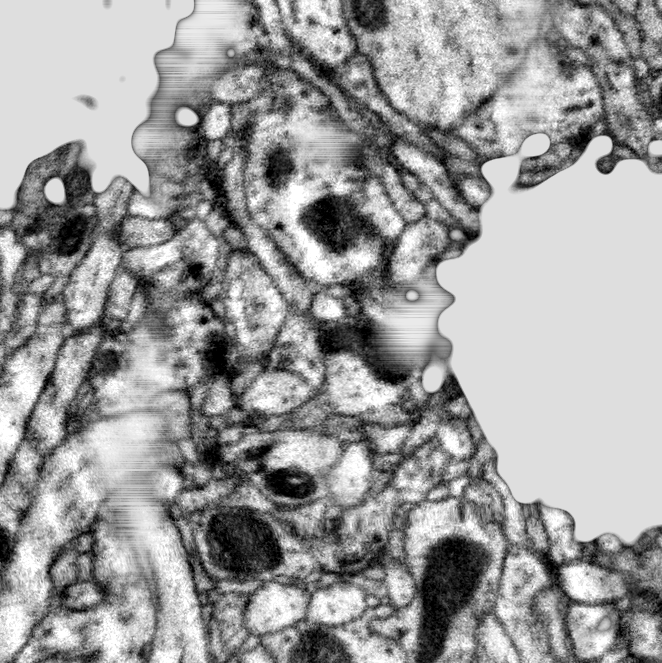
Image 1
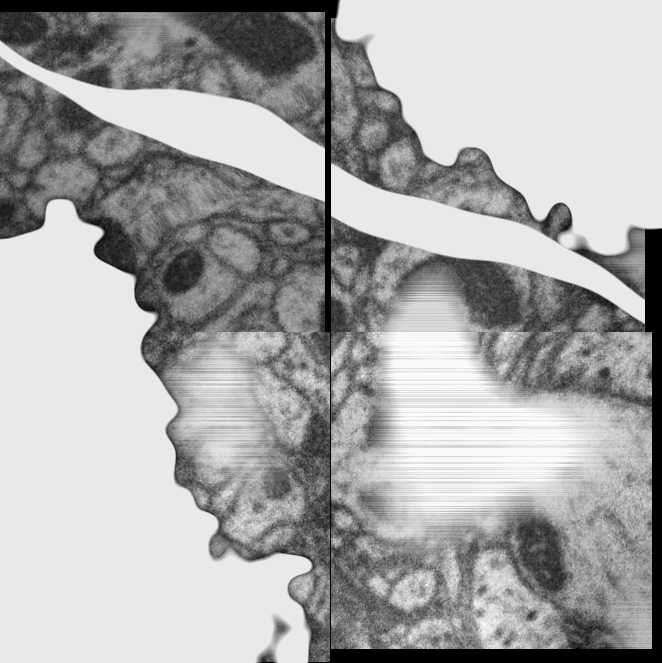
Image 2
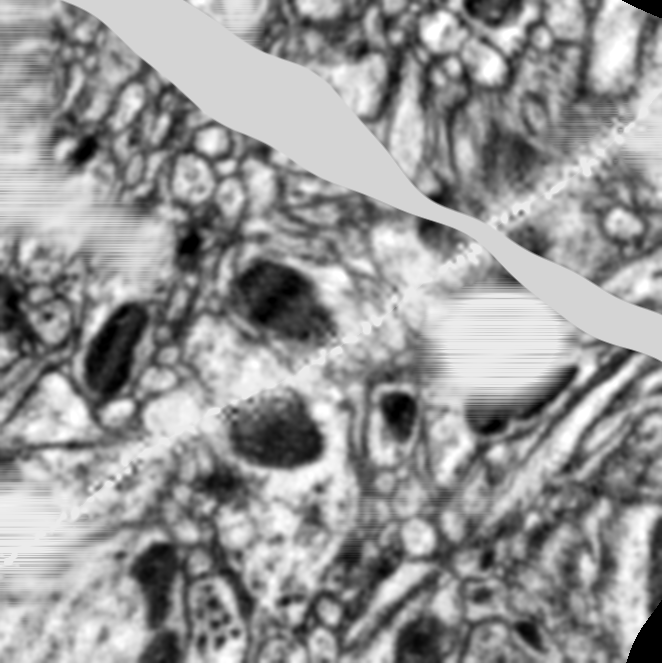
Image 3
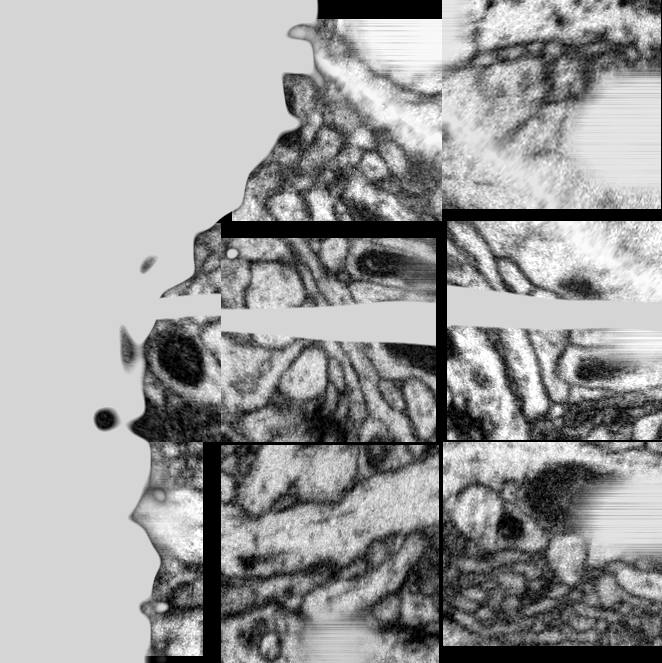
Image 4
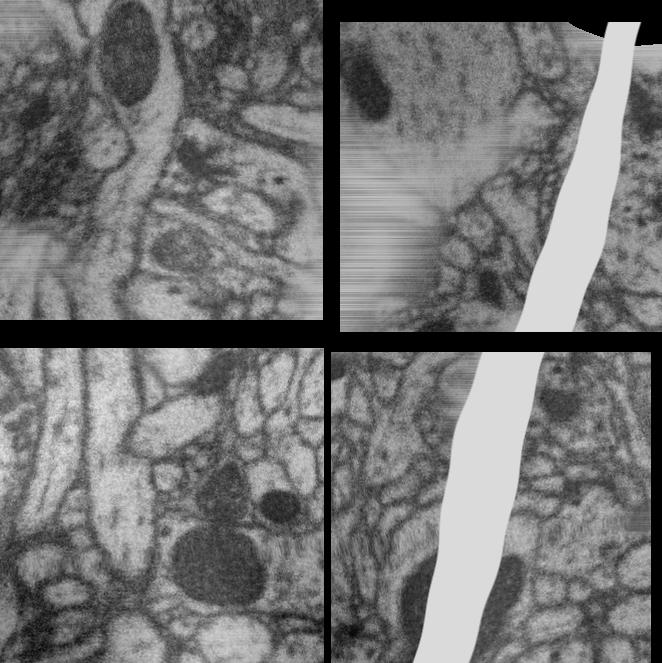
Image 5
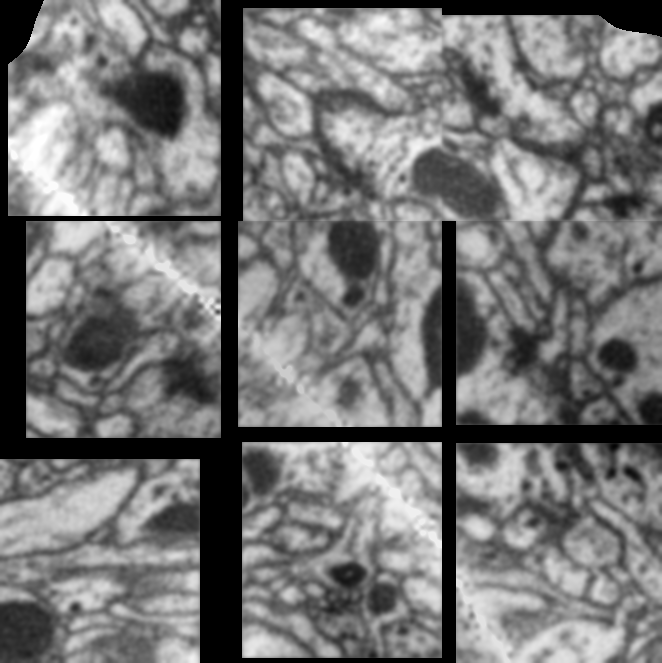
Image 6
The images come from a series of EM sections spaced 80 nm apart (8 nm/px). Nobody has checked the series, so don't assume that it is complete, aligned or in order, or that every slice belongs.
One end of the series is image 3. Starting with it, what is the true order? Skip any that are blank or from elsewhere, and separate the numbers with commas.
3, 6, 1, 2, 5, 4

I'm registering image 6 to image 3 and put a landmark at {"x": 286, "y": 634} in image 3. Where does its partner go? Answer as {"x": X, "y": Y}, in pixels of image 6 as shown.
{"x": 575, "y": 526}

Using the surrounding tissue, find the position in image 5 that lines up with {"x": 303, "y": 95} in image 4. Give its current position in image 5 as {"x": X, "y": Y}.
{"x": 580, "y": 377}

